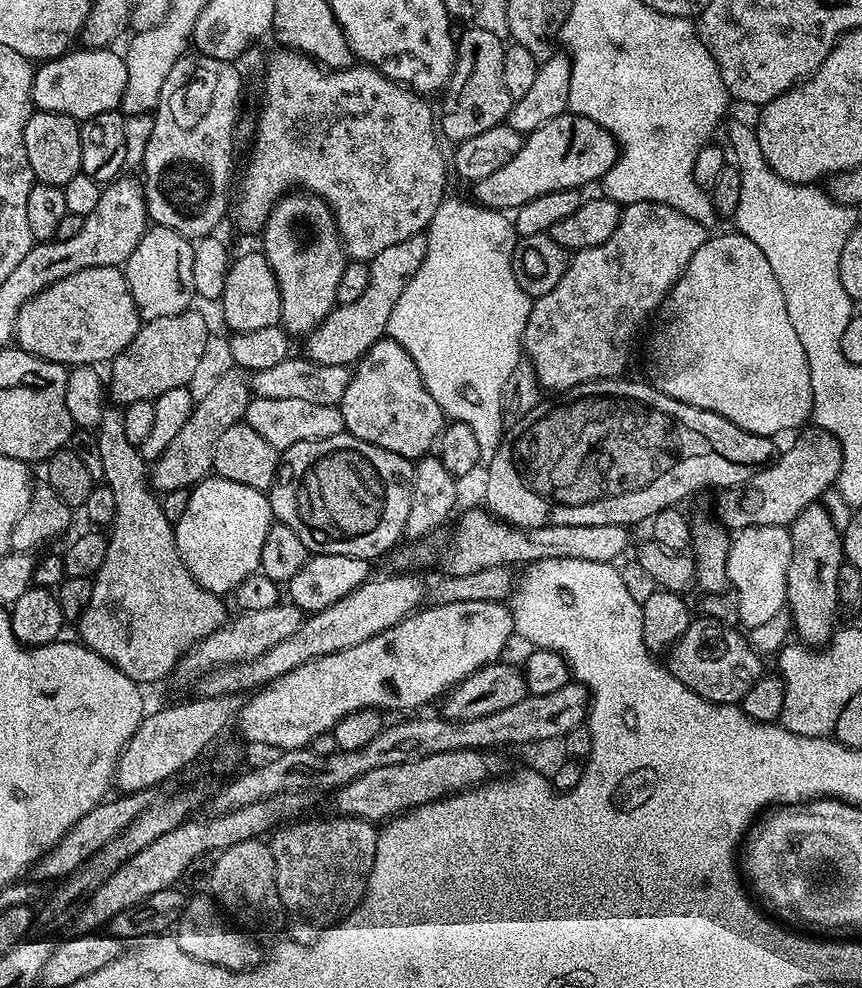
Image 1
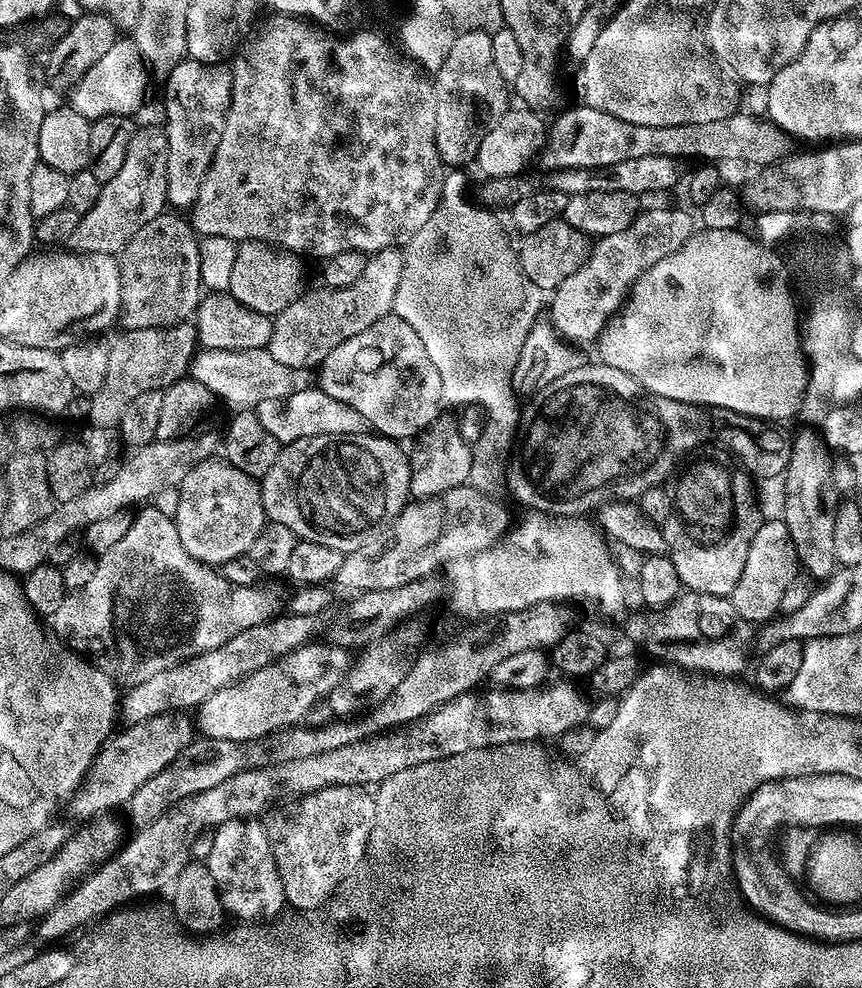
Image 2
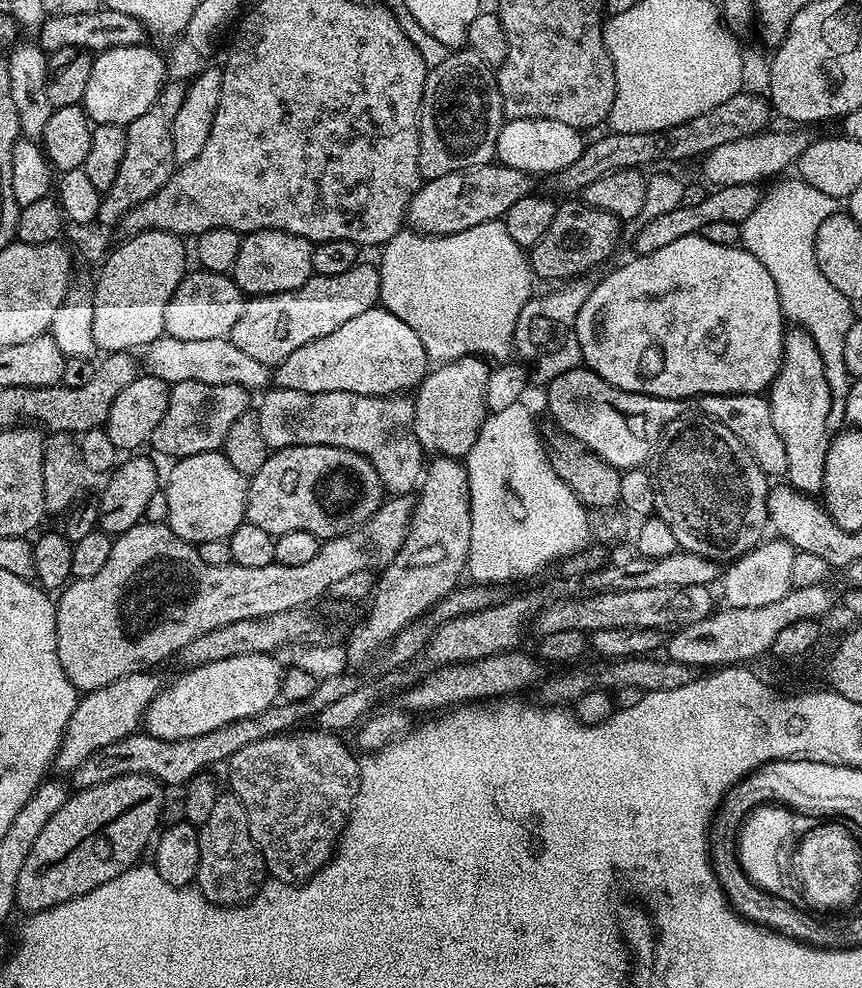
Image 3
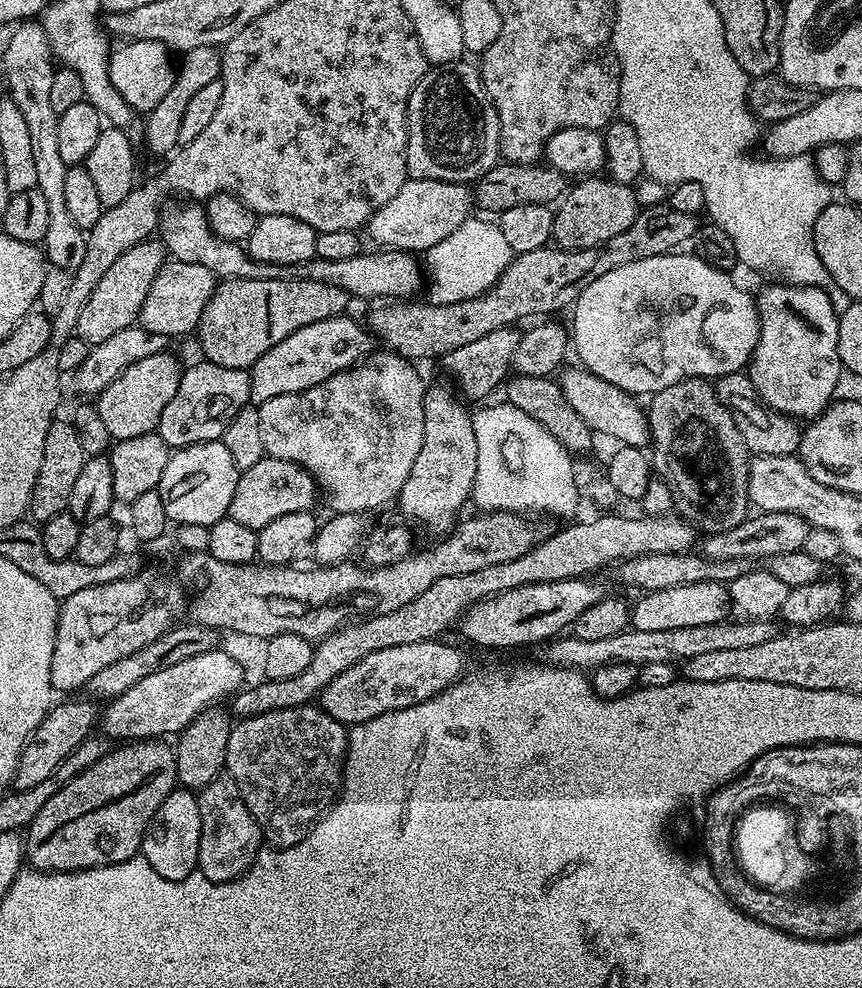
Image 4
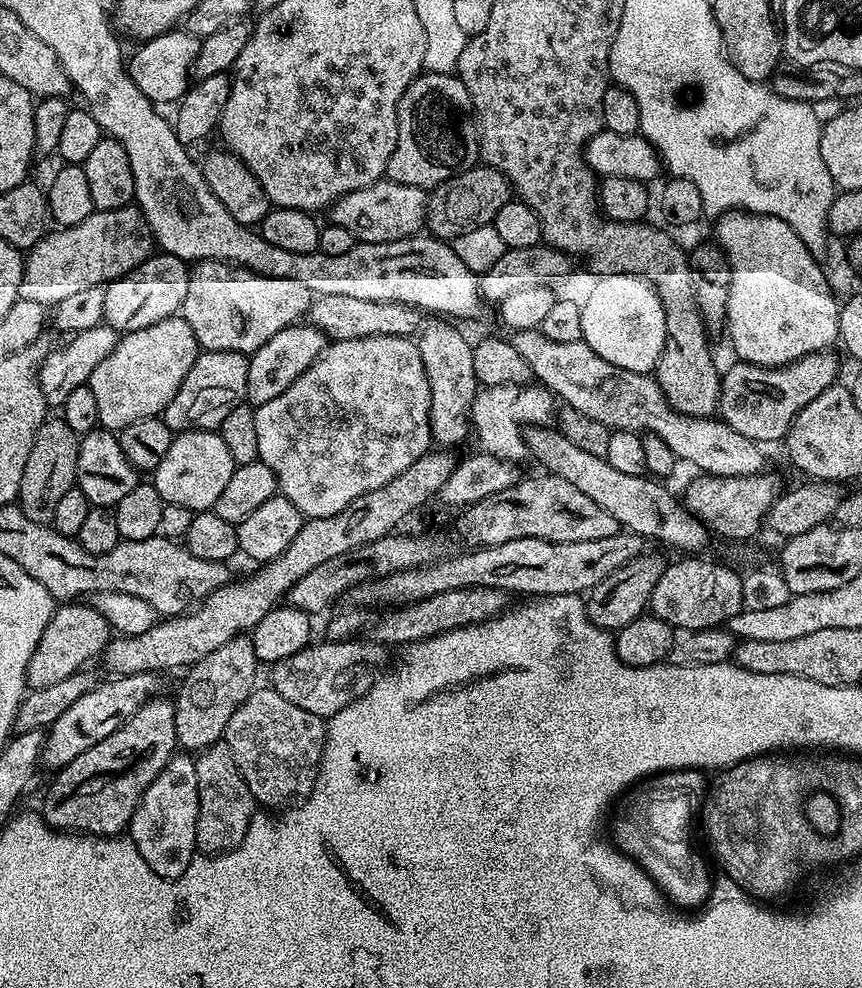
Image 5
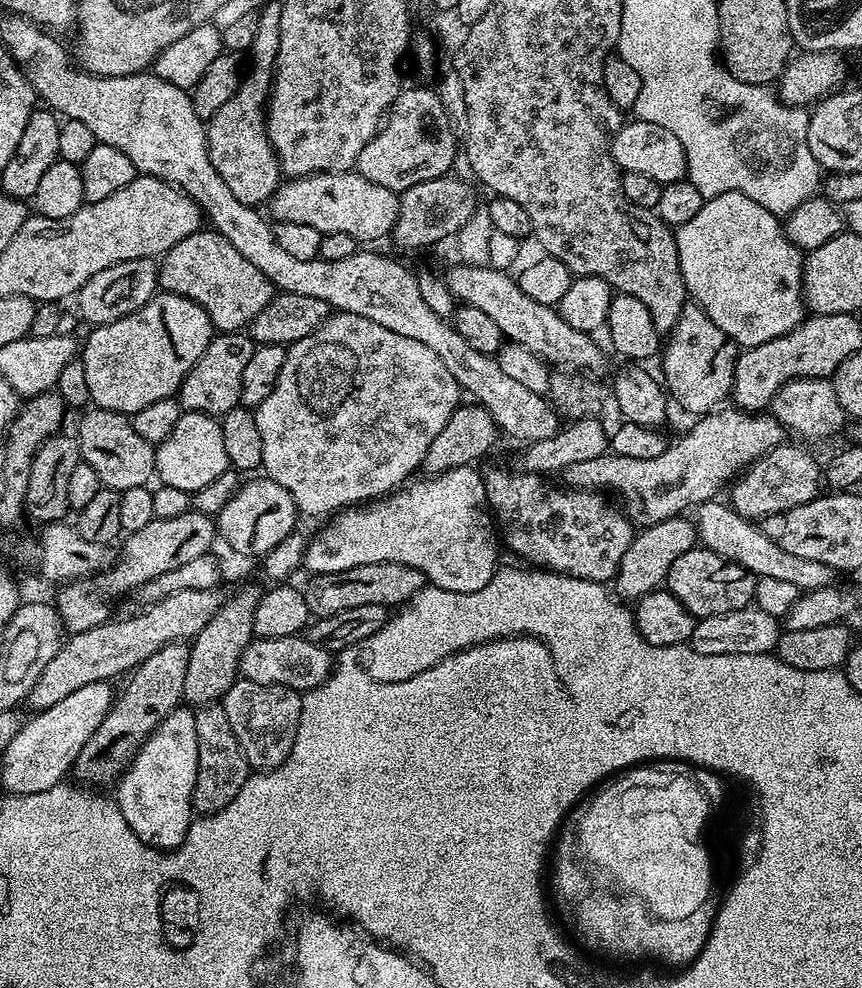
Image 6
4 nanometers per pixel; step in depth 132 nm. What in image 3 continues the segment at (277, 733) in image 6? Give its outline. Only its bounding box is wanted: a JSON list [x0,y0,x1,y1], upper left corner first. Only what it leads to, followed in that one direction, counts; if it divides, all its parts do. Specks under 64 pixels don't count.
[226,730,360,884]

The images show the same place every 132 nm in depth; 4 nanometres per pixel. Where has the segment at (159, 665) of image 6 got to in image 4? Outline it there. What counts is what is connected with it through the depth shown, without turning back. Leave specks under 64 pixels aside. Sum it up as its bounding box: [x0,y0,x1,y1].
[26,738,178,872]

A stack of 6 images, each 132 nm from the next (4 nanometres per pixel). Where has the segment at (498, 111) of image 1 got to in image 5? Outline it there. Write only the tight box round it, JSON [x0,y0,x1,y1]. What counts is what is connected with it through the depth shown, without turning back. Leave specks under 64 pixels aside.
[387,71,480,190]

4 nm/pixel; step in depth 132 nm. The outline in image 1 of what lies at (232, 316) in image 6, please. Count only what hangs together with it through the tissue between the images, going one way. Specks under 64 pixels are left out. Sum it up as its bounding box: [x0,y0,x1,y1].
[304,234,427,368]

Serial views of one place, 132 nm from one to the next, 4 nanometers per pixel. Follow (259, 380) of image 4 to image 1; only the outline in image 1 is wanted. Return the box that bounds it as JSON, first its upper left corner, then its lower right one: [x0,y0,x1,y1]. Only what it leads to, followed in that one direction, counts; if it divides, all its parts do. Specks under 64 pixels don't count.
[338,338,446,462]

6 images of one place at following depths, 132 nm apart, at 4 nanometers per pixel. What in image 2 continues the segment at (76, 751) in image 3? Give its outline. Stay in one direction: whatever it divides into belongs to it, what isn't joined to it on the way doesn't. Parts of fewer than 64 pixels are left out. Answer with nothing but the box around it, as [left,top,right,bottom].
[118,614,313,725]

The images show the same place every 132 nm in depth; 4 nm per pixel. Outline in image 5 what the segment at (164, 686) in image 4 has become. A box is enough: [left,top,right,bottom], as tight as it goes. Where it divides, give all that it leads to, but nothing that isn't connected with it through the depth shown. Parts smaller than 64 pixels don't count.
[42,672,161,770]

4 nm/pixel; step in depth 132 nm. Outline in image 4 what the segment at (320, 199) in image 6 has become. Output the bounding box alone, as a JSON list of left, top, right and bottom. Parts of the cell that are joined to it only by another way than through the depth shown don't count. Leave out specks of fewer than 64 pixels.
[366,178,474,254]

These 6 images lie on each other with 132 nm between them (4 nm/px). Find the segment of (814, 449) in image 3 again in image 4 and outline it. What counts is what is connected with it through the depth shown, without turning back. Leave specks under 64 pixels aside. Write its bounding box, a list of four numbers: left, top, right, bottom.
[746,282,842,422]

